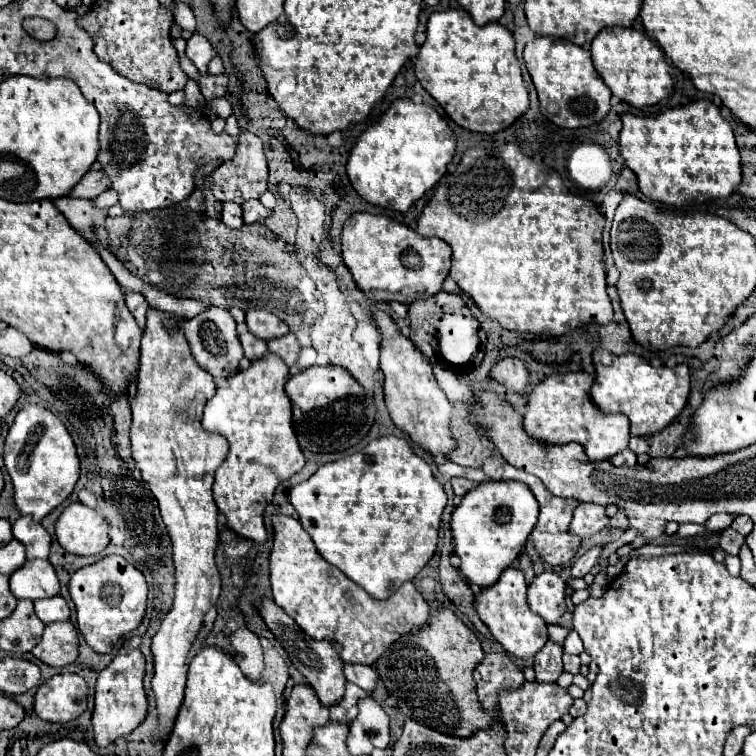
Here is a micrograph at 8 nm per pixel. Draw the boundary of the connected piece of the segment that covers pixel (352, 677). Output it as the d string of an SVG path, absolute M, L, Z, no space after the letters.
M344 663L344 675L348 681L356 683L358 687L366 689L368 693L374 689L376 685L376 671L370 665L360 665L360 663Z

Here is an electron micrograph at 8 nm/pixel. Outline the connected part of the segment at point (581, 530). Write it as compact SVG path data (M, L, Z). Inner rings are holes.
M578 503L574 511L574 519L570 523L570 531L578 537L590 537L604 529L610 523L606 515L606 507L596 505L596 503Z

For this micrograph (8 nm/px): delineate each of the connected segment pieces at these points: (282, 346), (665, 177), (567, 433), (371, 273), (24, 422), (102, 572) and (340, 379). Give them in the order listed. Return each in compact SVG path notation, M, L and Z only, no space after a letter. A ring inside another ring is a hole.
M290 333L290 335L284 335L284 337L268 341L268 351L274 353L274 355L278 355L288 367L292 367L296 363L296 359L298 359L300 345L298 345L296 337Z
M694 101L668 109L658 117L622 115L620 155L636 173L642 195L666 205L703 203L730 197L742 183L740 149L730 123L712 101Z
M576 371L576 373L556 373L542 383L538 383L528 395L524 431L546 445L562 443L580 443L590 461L610 459L618 451L624 451L630 439L630 423L626 415L620 413L602 413L590 399L590 387L594 377Z
M354 213L342 227L342 261L350 269L358 289L372 301L400 301L404 305L416 299L428 299L442 289L442 283L450 271L450 247L438 237L422 237L407 225L402 225L385 215Z
M26 405L18 411L4 443L4 465L14 485L14 503L20 515L32 515L40 523L74 489L80 477L80 461L64 423L40 405Z
M108 555L78 569L68 583L68 591L76 605L78 631L86 639L86 645L96 653L110 653L122 635L134 631L140 625L146 611L146 579L120 555Z
M308 367L296 375L290 375L284 389L292 401L292 425L302 451L344 451L360 443L370 431L374 421L374 401L364 395L364 389L344 367Z

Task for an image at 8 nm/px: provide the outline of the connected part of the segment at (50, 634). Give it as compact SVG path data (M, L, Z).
M70 621L48 623L32 655L46 665L64 667L78 657L78 633Z

